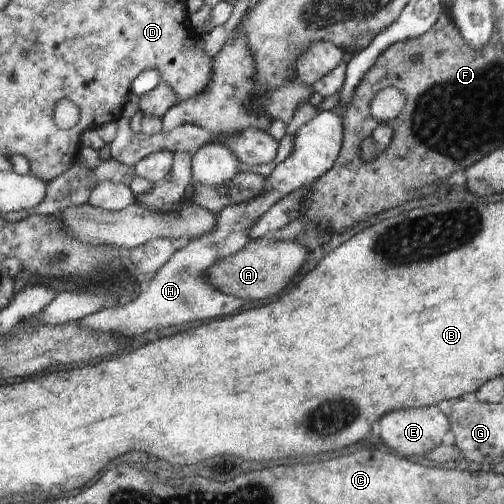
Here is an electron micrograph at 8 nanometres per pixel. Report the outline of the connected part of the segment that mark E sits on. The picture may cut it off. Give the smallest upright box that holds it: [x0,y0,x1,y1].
[379,406,450,457]

